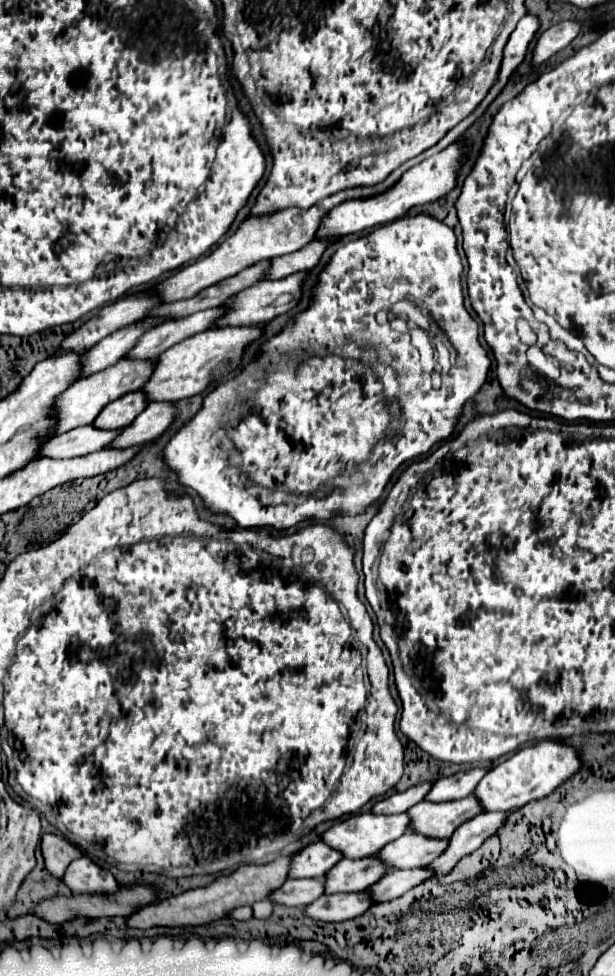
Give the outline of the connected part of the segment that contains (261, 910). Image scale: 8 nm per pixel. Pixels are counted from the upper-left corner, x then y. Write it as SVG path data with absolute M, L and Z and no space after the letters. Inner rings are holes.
M260 900L252 908L254 908L254 916L260 920L268 920L272 916L272 904L268 900Z

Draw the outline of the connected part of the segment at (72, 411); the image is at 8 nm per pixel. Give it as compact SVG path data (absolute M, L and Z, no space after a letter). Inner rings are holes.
M122 358L116 364L96 372L94 376L80 378L70 390L66 390L62 394L62 400L58 400L58 428L54 428L54 432L62 434L62 432L68 432L70 428L92 424L94 418L100 414L100 410L108 402L114 402L114 400L118 400L120 396L124 396L132 390L140 390L142 384L146 384L150 380L150 376L154 372L154 364L156 364L156 360Z

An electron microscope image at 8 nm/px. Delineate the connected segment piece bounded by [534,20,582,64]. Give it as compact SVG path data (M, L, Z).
M564 21L547 29L534 48L534 64L542 64L548 60L552 54L560 52L566 48L582 29L582 23L579 21Z

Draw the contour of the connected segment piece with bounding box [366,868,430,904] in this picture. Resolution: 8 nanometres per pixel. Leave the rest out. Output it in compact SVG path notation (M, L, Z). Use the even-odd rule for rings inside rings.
M416 868L412 872L406 872L406 870L388 872L376 884L372 884L366 892L376 904L390 902L394 898L400 898L404 892L408 892L410 888L418 886L420 882L424 882L428 878L430 878L430 870L428 868Z

